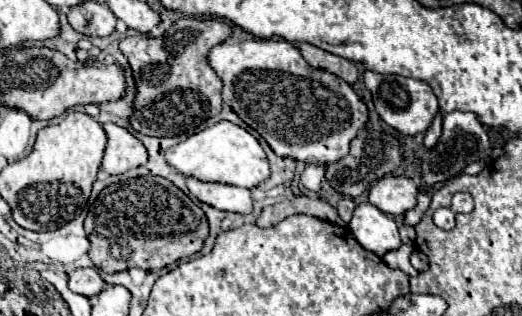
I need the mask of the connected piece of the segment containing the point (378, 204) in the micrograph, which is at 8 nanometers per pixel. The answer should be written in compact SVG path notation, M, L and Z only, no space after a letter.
M383 176L369 188L367 200L383 214L399 216L417 204L417 194L419 188L411 178Z

